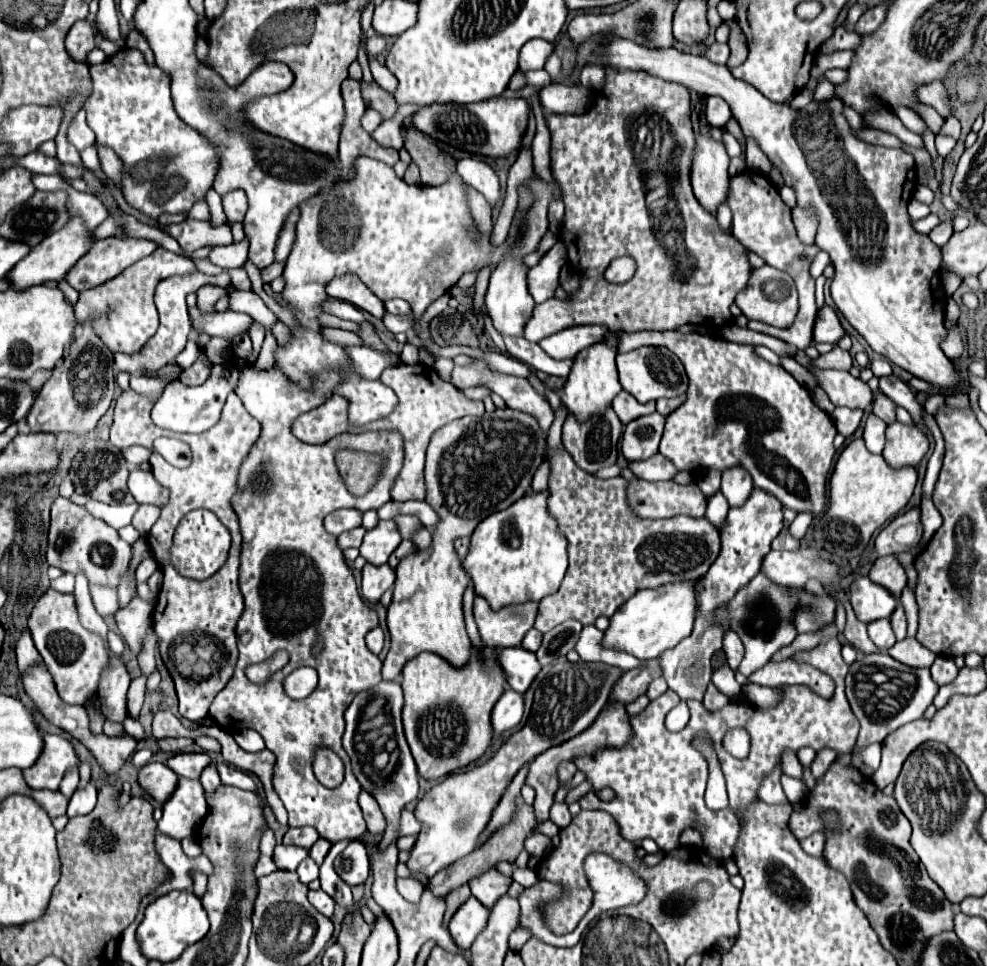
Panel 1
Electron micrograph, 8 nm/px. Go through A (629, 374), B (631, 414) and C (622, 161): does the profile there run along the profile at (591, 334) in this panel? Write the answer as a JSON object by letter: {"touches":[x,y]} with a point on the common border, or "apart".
{"A":"apart","B":"apart","C":{"touches":[573,325]}}

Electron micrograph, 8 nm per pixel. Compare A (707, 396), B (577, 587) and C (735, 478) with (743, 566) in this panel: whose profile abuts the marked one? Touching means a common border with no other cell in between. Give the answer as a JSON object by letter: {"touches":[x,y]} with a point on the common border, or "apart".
{"A":{"touches":[770,493]},"B":{"touches":[715,558]},"C":{"touches":[744,501]}}

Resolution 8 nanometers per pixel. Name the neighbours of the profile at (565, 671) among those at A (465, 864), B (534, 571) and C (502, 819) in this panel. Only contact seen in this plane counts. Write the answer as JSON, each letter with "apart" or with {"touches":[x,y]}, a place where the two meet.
{"A":{"touches":[452,863]},"B":"apart","C":{"touches":[498,802]}}

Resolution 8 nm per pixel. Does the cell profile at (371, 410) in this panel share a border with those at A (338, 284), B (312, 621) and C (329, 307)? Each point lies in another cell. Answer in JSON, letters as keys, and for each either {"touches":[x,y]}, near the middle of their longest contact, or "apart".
{"A":{"touches":[337,276]},"B":{"touches":[314,374]},"C":{"touches":[321,303]}}

